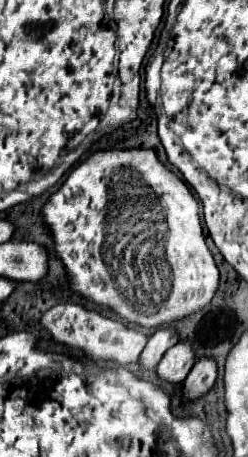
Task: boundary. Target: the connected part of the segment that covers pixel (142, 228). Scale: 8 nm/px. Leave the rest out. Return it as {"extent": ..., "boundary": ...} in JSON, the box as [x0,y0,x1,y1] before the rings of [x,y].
{"extent":[43,149,219,327],"boundary":[[[113,149],[93,153],[69,173],[53,199],[47,201],[43,207],[43,219],[53,233],[57,255],[67,267],[71,289],[99,305],[109,305],[135,325],[161,327],[179,321],[205,307],[217,291],[219,269],[205,245],[203,229],[199,225],[199,203],[191,189],[159,163],[151,149]]]}

